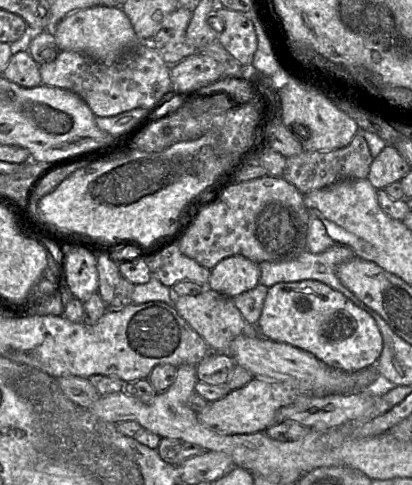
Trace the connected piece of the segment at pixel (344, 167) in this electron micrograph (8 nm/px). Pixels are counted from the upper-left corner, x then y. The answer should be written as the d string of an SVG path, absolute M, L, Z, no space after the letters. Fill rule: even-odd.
M359 130L352 141L343 148L332 151L305 150L298 155L286 158L286 167L282 177L302 194L307 194L342 180L368 178L372 160L368 144Z

